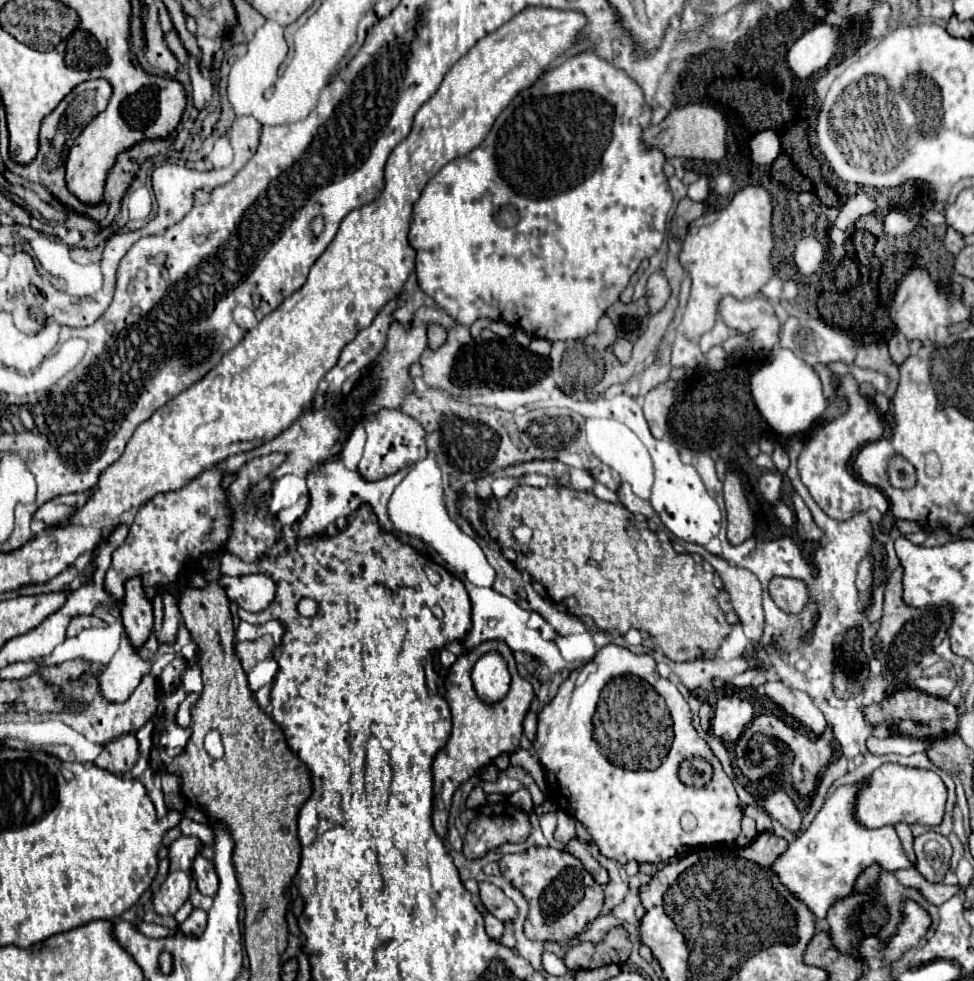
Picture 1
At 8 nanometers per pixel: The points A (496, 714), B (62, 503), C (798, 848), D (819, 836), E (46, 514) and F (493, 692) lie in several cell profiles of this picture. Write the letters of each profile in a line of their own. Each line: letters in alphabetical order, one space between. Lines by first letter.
A
B E
C D
F

